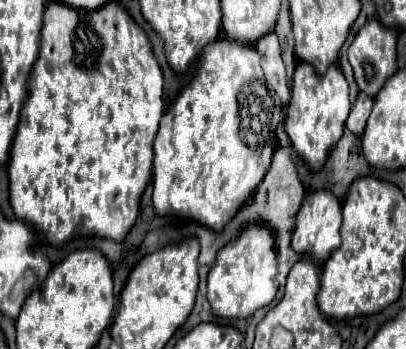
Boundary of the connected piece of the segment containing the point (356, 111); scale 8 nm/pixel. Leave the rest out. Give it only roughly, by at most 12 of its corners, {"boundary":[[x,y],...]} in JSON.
{"boundary":[[359,92],[347,128],[363,134],[373,98]]}

